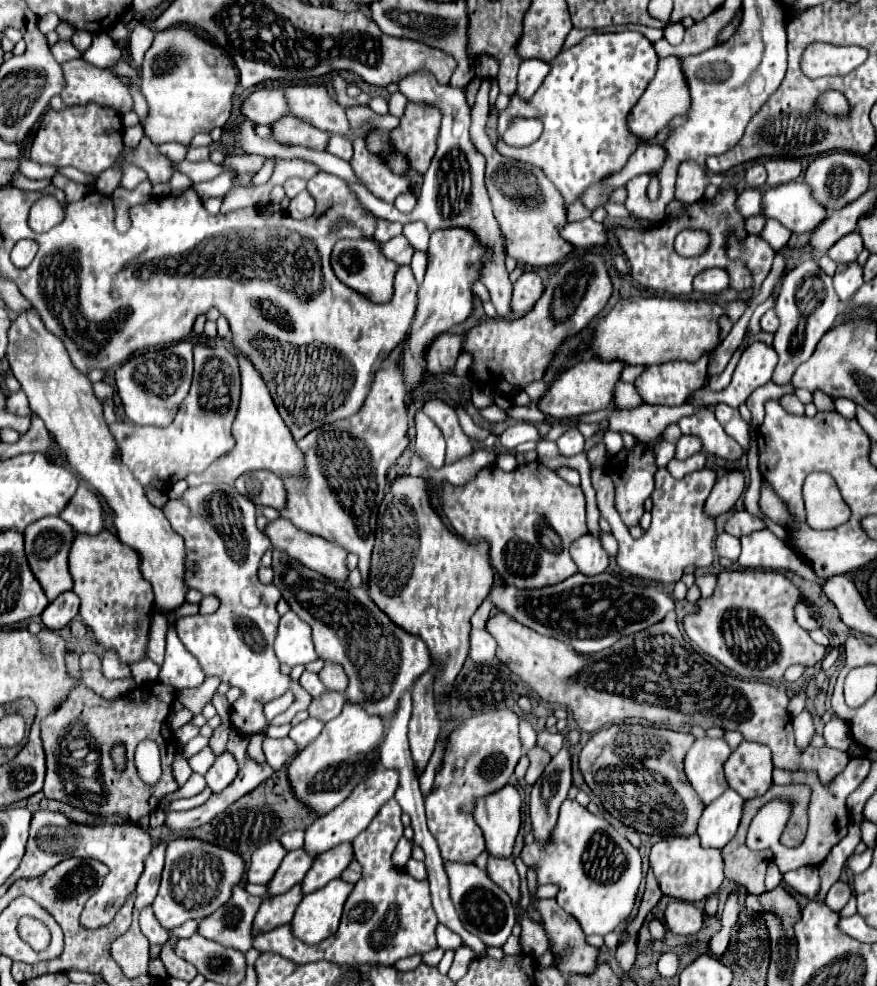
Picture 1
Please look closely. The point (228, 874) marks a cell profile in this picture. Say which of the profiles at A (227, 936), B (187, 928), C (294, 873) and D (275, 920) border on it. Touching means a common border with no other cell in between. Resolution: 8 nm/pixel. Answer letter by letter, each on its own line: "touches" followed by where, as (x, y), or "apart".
A: touches (224, 904)
B: touches (183, 922)
C: apart
D: apart

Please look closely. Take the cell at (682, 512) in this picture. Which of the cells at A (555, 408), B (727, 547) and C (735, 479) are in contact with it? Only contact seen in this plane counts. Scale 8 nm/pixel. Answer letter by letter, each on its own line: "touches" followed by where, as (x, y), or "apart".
A: apart
B: touches (714, 547)
C: touches (707, 499)

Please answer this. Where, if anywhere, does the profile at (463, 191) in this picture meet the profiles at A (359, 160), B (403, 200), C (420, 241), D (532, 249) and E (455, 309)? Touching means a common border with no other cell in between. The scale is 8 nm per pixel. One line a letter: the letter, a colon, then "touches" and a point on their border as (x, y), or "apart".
A: touches (374, 194)
B: touches (404, 212)
C: touches (420, 221)
D: touches (484, 182)
E: touches (473, 232)

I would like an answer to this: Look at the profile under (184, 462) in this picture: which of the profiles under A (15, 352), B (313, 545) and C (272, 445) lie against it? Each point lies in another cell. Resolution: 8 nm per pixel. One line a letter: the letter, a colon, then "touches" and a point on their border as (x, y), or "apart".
A: touches (132, 474)
B: apart
C: touches (231, 427)

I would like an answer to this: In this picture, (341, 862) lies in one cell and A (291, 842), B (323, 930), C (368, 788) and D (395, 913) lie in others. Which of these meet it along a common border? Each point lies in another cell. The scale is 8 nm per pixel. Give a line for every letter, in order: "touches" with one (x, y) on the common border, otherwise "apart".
A: apart
B: touches (322, 886)
C: touches (333, 846)
D: touches (353, 851)

